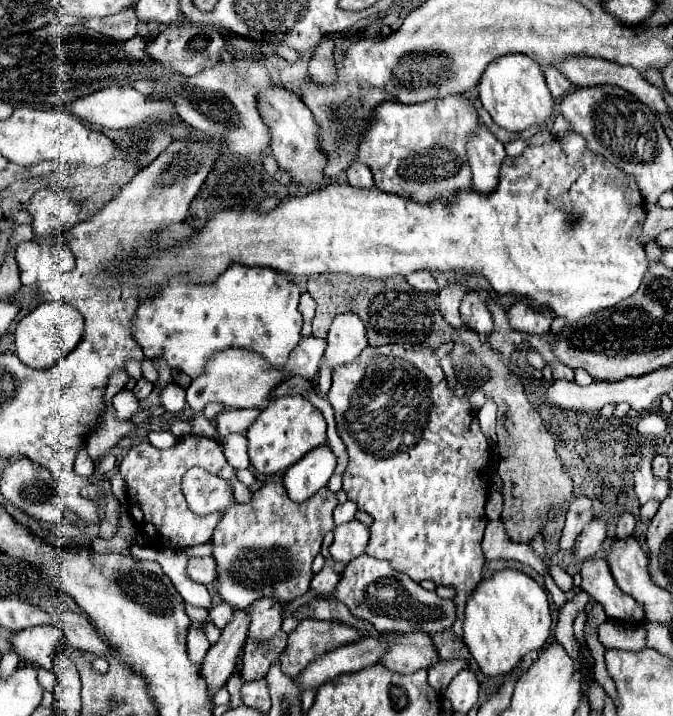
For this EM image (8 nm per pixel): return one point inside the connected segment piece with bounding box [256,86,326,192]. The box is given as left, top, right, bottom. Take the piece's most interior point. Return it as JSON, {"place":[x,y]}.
{"place":[295,146]}

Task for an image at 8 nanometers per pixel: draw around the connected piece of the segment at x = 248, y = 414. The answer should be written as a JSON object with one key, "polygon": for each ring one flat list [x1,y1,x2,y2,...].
{"polygon":[[250,408,250,410,226,410,216,418,216,428,220,430,220,436,228,436,232,432,246,432,252,422,258,418,262,410,260,408]]}

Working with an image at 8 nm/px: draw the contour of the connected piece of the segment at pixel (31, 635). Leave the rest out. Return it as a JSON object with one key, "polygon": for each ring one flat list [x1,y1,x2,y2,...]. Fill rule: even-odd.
{"polygon":[[52,624,26,628,14,632,14,636,10,638,10,646,22,664,36,664,38,668,46,668,46,670,52,670,56,648,60,644,62,644,60,632,56,632]]}

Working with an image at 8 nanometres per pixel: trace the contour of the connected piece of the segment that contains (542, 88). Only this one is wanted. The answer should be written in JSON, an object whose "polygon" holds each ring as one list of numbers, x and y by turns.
{"polygon":[[508,54,504,58,494,60,484,70,480,84,480,102,484,110,492,116,492,120,506,130,522,132,534,124,544,124,554,110,554,98,548,92,542,68,520,54]]}

